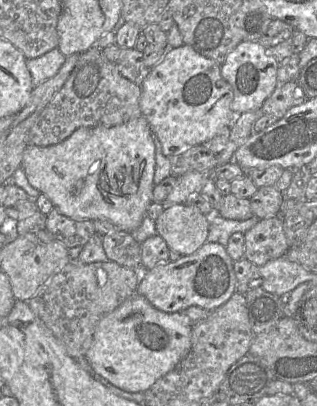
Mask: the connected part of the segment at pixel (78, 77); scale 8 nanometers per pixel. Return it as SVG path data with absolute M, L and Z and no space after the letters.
M93 46L79 54L78 60L62 88L53 96L40 112L27 135L27 145L46 147L58 144L67 139L81 127L114 127L142 116L140 110L140 85L123 77L115 63L110 62L102 49Z

